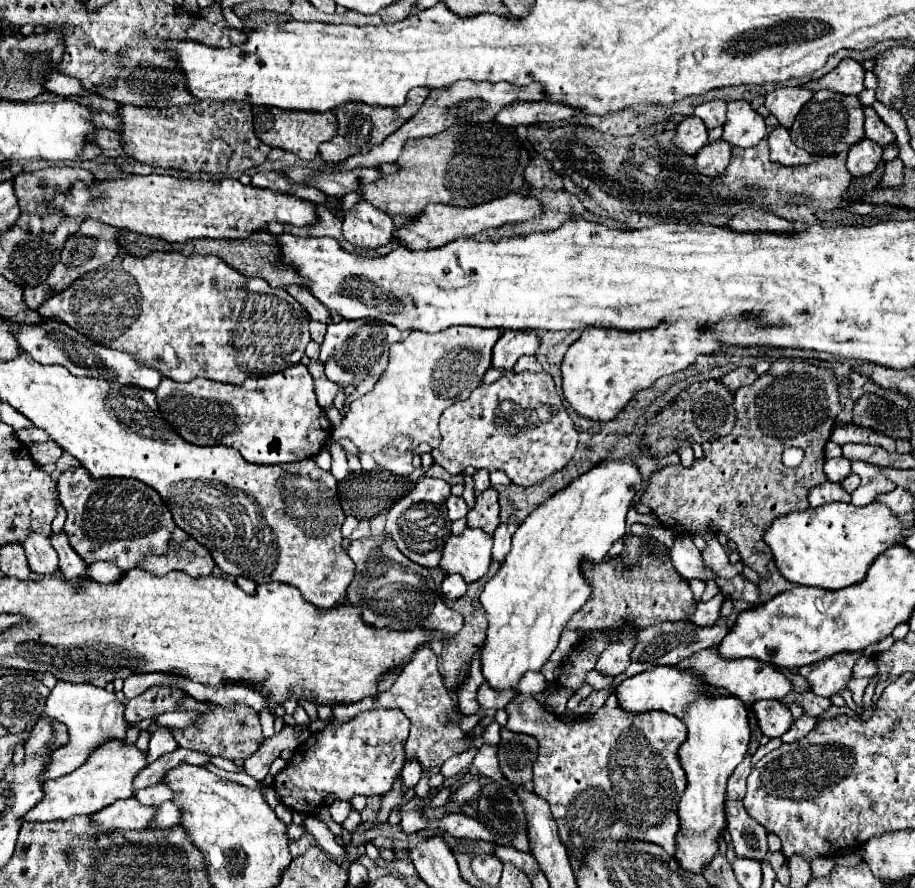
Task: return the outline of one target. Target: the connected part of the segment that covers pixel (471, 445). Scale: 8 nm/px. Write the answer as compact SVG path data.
M505 372L497 382L481 384L463 402L455 402L447 408L439 422L441 444L431 450L435 464L443 466L451 474L461 474L467 466L483 470L505 472L515 486L537 486L555 472L563 470L575 454L579 434L565 410L563 398L559 396L555 382L545 372Z

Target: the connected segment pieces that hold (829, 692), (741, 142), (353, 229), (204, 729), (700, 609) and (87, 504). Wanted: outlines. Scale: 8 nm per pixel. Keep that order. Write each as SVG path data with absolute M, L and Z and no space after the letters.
M863 652L853 654L835 654L827 660L807 664L799 668L799 674L809 682L811 692L823 698L829 698L847 688L853 678L853 666Z
M735 100L727 104L727 122L723 126L723 140L731 146L751 148L767 136L765 120L751 108L749 102Z
M361 200L353 210L343 214L343 236L353 246L375 250L391 242L393 220L379 208Z
M209 702L209 704L211 704L211 712L207 712L203 718L197 716L185 728L169 728L173 738L177 740L177 744L187 750L215 754L215 756L223 756L229 760L235 760L235 758L245 760L251 754L255 754L255 750L265 740L263 732L261 732L261 724L259 724L259 714L253 708L245 706L243 702L237 702L231 708L223 708L215 702Z
M719 592L709 602L697 602L697 612L691 616L691 622L695 626L711 626L711 624L715 624L715 620L719 618L719 610L721 610L723 600L725 600L725 596Z
M83 466L61 474L57 482L59 502L67 512L65 532L71 548L87 562L109 560L121 570L131 570L151 554L165 554L175 522L159 494L139 480L93 480Z

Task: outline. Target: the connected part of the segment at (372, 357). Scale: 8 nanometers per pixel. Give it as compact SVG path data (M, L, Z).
M343 320L339 324L329 324L327 326L325 340L321 344L321 362L327 362L329 356L335 356L337 362L343 364L343 368L349 368L357 376L357 382L345 390L345 396L349 396L367 374L379 376L385 370L389 346L393 342L397 342L397 340L403 340L403 332L397 330L391 324L385 324L385 322L379 322L379 324L363 324L361 326L359 320L351 320L351 322L349 320Z

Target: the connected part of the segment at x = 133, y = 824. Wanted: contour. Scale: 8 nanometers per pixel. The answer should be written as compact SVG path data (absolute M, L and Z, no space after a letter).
M135 798L119 800L107 806L107 810L99 810L99 814L91 816L91 824L97 834L107 834L115 830L143 830L149 826L157 808L141 806Z

